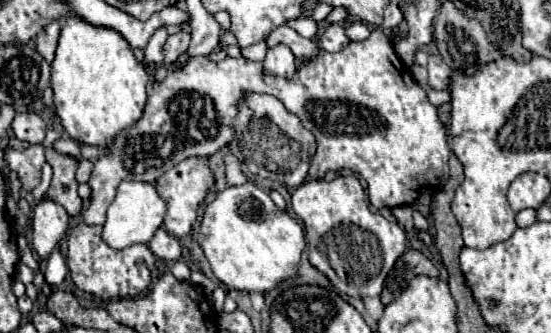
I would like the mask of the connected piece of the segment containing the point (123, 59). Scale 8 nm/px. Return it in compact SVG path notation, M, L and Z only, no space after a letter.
M69 16L63 20L61 26L61 38L58 40L55 60L51 64L51 88L55 92L55 112L59 122L63 124L65 132L79 140L81 144L89 146L107 146L111 140L131 124L135 124L145 108L147 100L147 82L149 74L141 66L141 62L133 56L131 46L123 36L111 28L99 28L93 24L87 24L79 16Z

